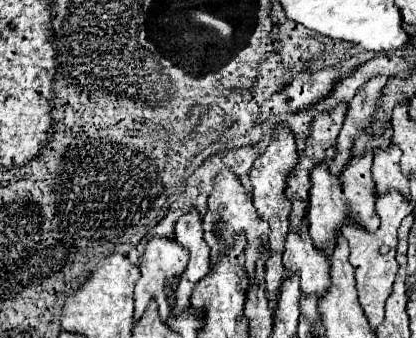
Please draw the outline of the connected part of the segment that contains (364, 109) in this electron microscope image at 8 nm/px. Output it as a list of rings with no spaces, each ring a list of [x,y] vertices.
[[[375,75],[369,81],[365,81],[361,85],[361,89],[357,91],[357,95],[353,97],[353,101],[349,103],[347,115],[345,115],[345,123],[339,131],[339,139],[337,139],[337,155],[335,159],[329,163],[329,169],[333,175],[339,175],[341,169],[345,167],[345,163],[351,159],[351,147],[355,137],[371,125],[373,121],[373,111],[377,107],[377,101],[381,99],[381,89],[385,87],[387,77],[385,75]]]

